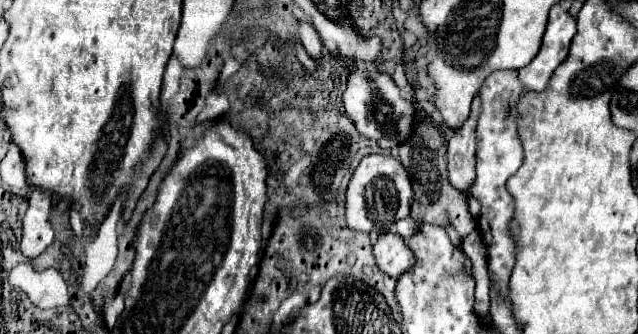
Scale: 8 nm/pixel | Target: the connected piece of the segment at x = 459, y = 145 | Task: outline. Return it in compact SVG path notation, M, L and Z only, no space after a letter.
M475 96L471 104L471 116L447 142L449 180L461 192L467 192L469 180L473 180L475 172L475 124L479 114L481 114L481 100L479 96Z

